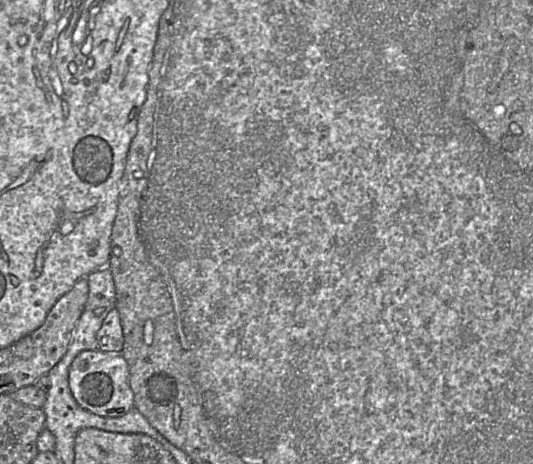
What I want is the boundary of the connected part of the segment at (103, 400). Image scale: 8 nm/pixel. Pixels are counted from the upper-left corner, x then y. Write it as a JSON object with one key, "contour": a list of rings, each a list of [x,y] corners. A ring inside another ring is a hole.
{"contour":[[[87,350],[79,353],[69,369],[69,388],[81,407],[99,416],[121,417],[134,408],[129,366],[119,352]]]}

